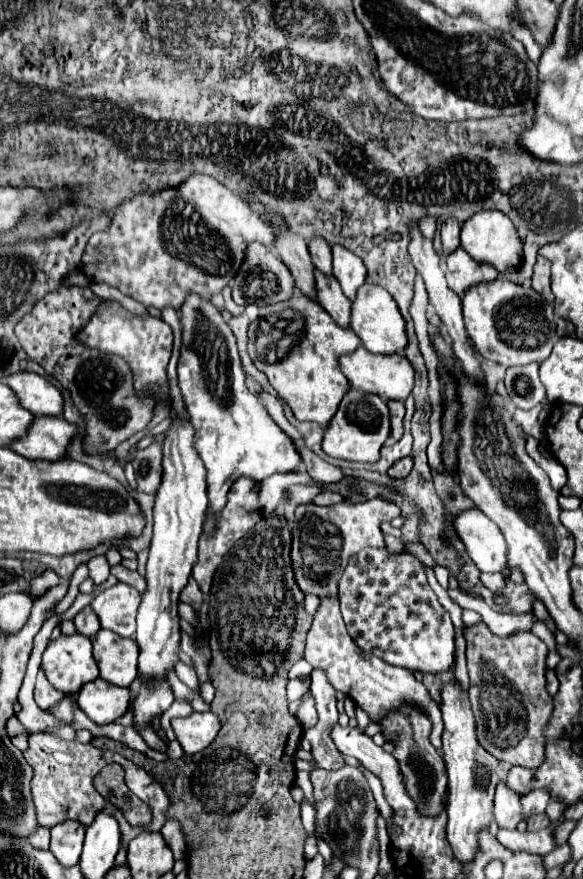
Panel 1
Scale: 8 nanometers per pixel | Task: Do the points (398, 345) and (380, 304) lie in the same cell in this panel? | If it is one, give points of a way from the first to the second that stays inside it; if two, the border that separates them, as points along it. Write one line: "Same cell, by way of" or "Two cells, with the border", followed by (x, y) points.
Same cell, by way of (389, 323)

